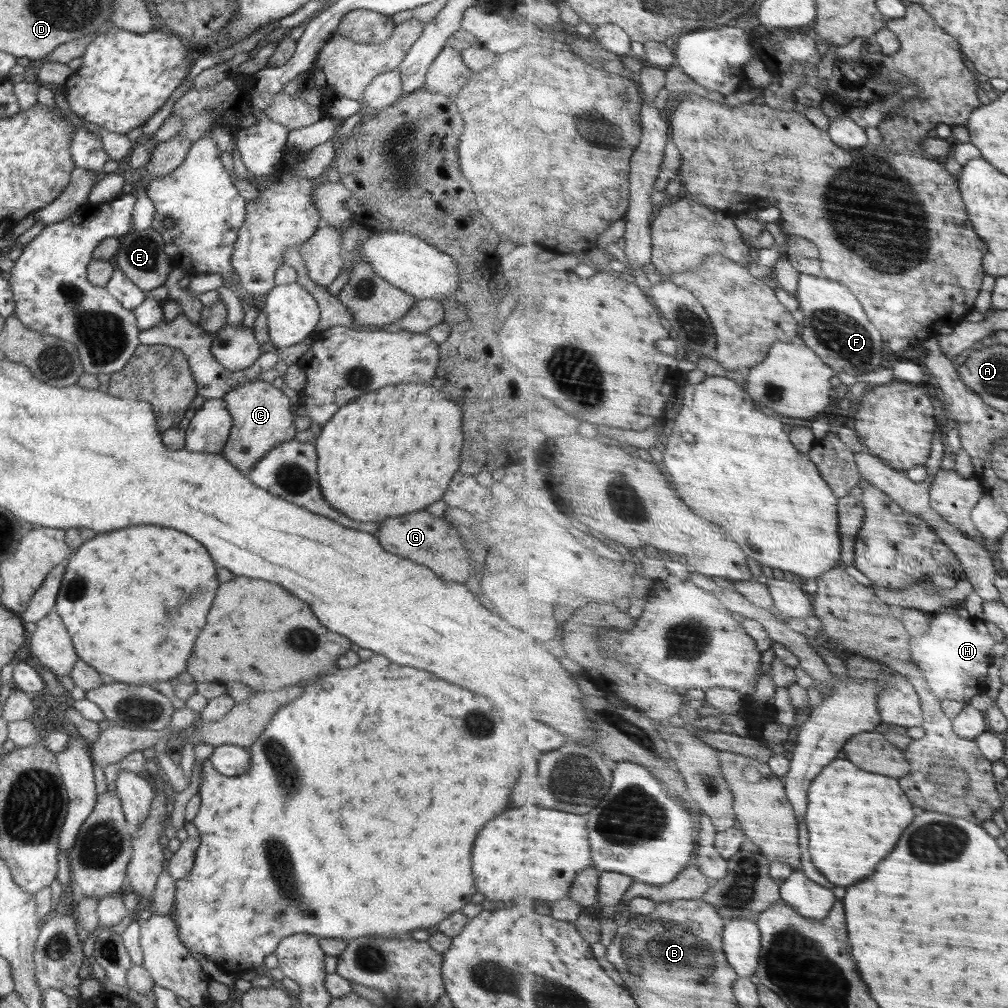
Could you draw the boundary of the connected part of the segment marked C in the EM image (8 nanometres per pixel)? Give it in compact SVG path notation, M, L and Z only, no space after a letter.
M264 381L246 382L232 388L221 399L233 418L228 442L221 453L232 466L248 474L260 458L264 458L274 446L294 439L294 418L290 411L289 398L273 383Z

